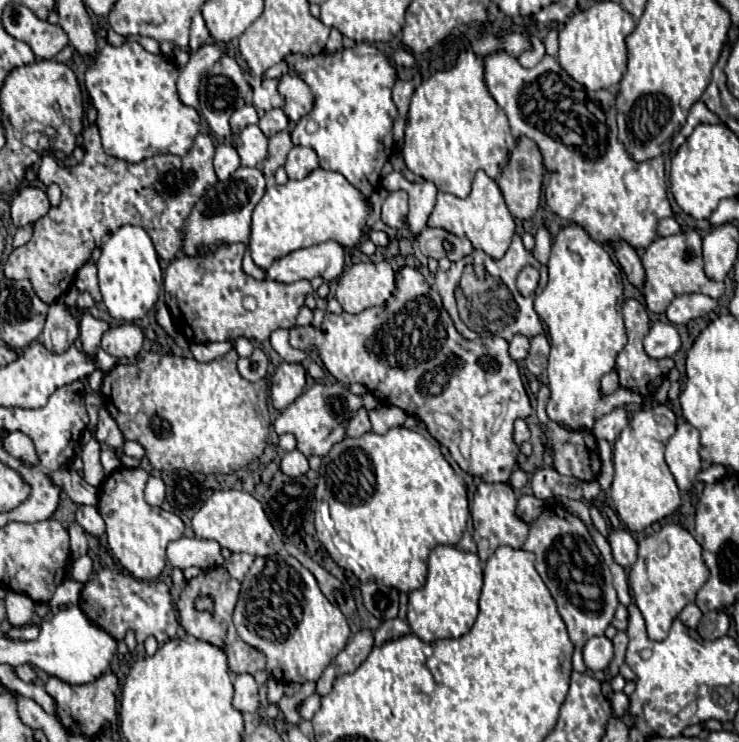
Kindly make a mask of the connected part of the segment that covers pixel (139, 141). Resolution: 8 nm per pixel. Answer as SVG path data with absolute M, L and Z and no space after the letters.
M138 42L98 50L92 66L86 70L86 88L98 110L96 126L100 130L104 152L128 164L138 164L156 154L186 156L198 132L200 116L178 100L178 66L162 56L146 52Z

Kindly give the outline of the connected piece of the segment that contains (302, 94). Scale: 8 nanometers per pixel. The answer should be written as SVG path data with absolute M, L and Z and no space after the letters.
M282 74L278 78L278 92L284 98L284 112L292 122L298 122L302 116L306 116L314 106L314 96L310 88L292 74Z

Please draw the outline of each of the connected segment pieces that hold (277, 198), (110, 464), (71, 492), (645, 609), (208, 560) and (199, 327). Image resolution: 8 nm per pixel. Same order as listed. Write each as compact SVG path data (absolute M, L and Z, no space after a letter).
M316 168L302 180L268 186L252 214L252 234L248 244L252 260L260 268L268 268L274 260L298 248L328 240L342 244L342 248L354 248L360 244L370 212L372 208L368 198L338 172Z
M112 450L102 452L102 466L104 466L104 472L106 472L106 474L114 472L114 470L120 466L120 460L118 460L116 452L112 452Z
M64 468L58 472L52 472L52 484L58 484L58 488L62 488L76 504L92 504L92 506L98 504L98 490L86 484L76 470Z
M664 524L658 532L640 540L638 560L628 572L634 604L640 608L650 640L664 640L672 620L682 608L696 600L696 592L706 584L710 572L702 560L702 546L694 536L676 524Z
M182 536L180 540L168 544L166 554L170 564L180 570L190 566L210 570L224 564L224 558L220 554L220 544L214 540L198 540L198 538Z
M222 244L204 256L180 256L164 274L166 306L174 316L176 330L190 342L234 342L240 336L262 342L278 328L292 328L304 298L312 294L308 280L278 284L254 280L242 270L244 244Z

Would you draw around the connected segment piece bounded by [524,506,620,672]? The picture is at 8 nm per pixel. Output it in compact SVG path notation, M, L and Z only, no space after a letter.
M562 506L546 508L532 524L524 550L536 554L536 570L548 586L550 594L558 604L558 612L568 626L570 640L576 648L574 652L574 670L584 672L582 646L592 636L602 636L610 626L614 612L618 608L618 596L612 586L612 574L596 548L588 526L574 514L566 512Z

